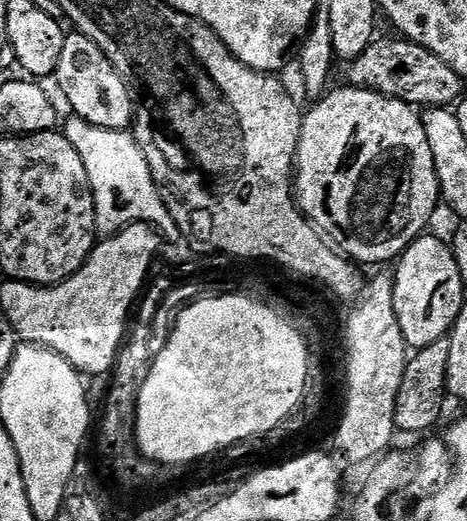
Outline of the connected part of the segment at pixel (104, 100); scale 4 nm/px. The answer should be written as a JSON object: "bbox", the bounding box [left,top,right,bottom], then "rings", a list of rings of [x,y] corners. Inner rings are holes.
{"bbox":[54,32,134,130],"rings":[[[67,32],[64,51],[60,51],[60,63],[54,76],[73,110],[71,112],[92,126],[105,129],[129,130],[134,124],[134,104],[132,95],[112,67],[112,63],[83,33]]]}

